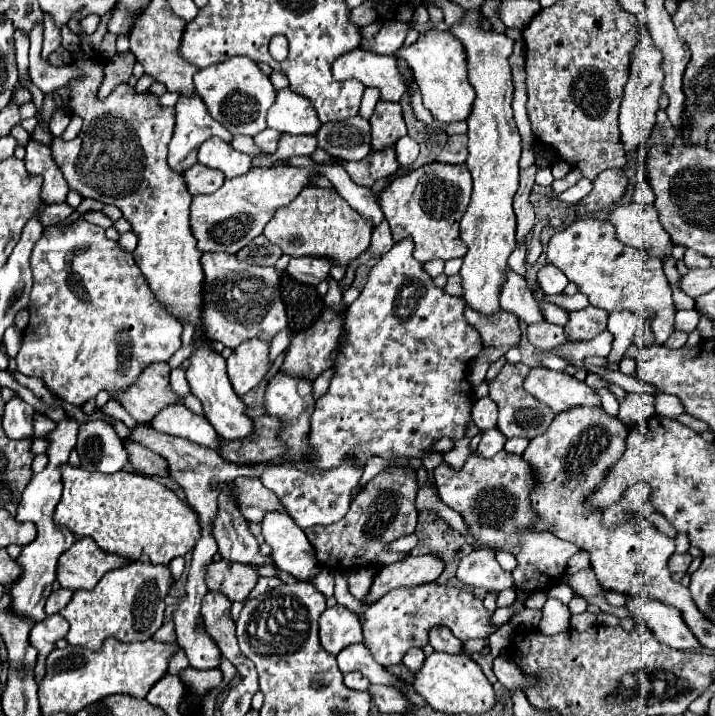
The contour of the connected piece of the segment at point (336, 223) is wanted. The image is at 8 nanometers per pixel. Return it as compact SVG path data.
M305 187L289 205L287 209L279 209L273 219L267 223L263 235L279 245L283 249L285 255L289 257L325 257L325 259L331 259L333 265L349 265L353 259L357 259L371 243L371 223L365 221L355 209L349 207L349 203L335 191L335 189L323 189L323 187Z

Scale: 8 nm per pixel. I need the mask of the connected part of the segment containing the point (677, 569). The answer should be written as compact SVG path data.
M675 553L671 559L669 559L669 569L671 573L685 573L691 565L693 557L689 553Z

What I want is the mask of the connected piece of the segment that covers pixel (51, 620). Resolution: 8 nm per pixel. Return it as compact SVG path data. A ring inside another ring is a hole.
M61 615L45 617L43 621L33 625L33 629L29 633L29 641L39 651L37 665L35 665L35 681L37 683L45 675L45 659L55 649L55 641L63 639L67 635L67 631L69 631L69 623Z

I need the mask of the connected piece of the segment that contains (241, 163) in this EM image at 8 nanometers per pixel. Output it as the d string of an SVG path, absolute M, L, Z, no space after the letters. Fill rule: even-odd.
M211 137L199 147L199 163L223 171L225 177L239 177L251 169L253 157L235 151L229 143Z

